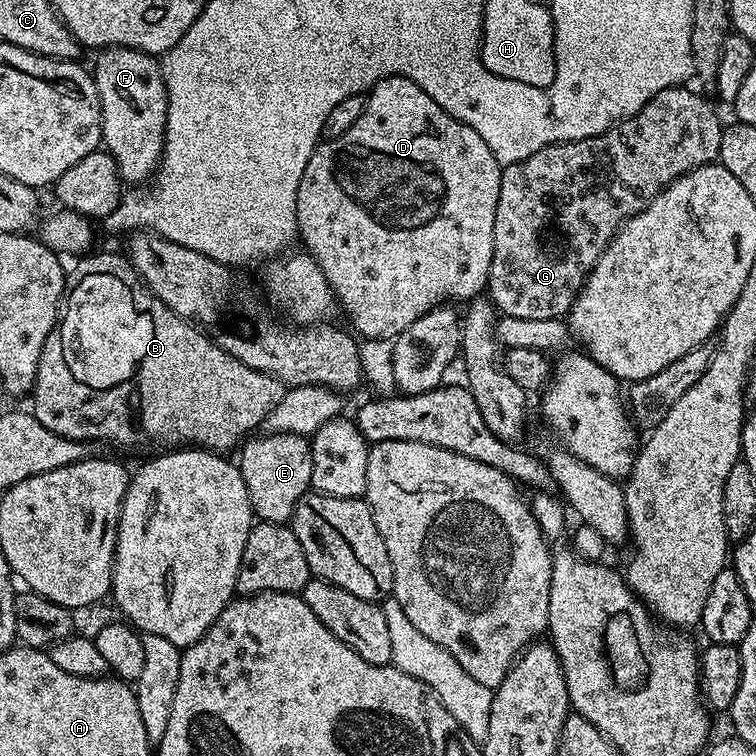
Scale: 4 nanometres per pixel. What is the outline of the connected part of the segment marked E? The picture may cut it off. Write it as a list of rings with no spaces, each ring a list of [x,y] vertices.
[[[274,432],[252,439],[239,449],[238,467],[246,482],[255,519],[265,524],[288,524],[294,514],[294,506],[312,486],[312,445],[309,437]]]

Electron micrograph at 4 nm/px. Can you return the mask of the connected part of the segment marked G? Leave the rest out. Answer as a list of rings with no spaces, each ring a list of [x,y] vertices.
[[[691,87],[667,88],[662,94],[654,94],[646,106],[635,116],[629,116],[626,120],[619,120],[613,128],[608,128],[602,134],[571,140],[565,144],[551,144],[538,154],[530,154],[522,162],[503,165],[500,173],[500,189],[498,190],[498,210],[494,214],[494,254],[488,271],[487,295],[490,297],[497,313],[513,316],[514,318],[554,318],[559,320],[567,317],[568,311],[576,301],[576,295],[584,287],[585,278],[592,272],[592,267],[598,262],[598,258],[606,250],[608,243],[616,237],[620,228],[634,214],[638,214],[648,206],[662,189],[670,186],[687,172],[692,172],[698,166],[706,166],[713,163],[719,157],[720,143],[722,142],[722,123],[720,116],[712,109],[708,100],[703,100],[696,92],[691,92]]]

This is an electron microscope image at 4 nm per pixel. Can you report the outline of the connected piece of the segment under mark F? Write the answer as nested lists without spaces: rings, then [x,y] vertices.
[[[102,48],[95,53],[96,68],[91,69],[92,79],[96,81],[100,99],[100,138],[103,151],[114,158],[120,171],[121,181],[136,186],[153,175],[160,167],[160,156],[164,153],[164,131],[166,130],[166,86],[162,78],[160,60],[133,48]]]

